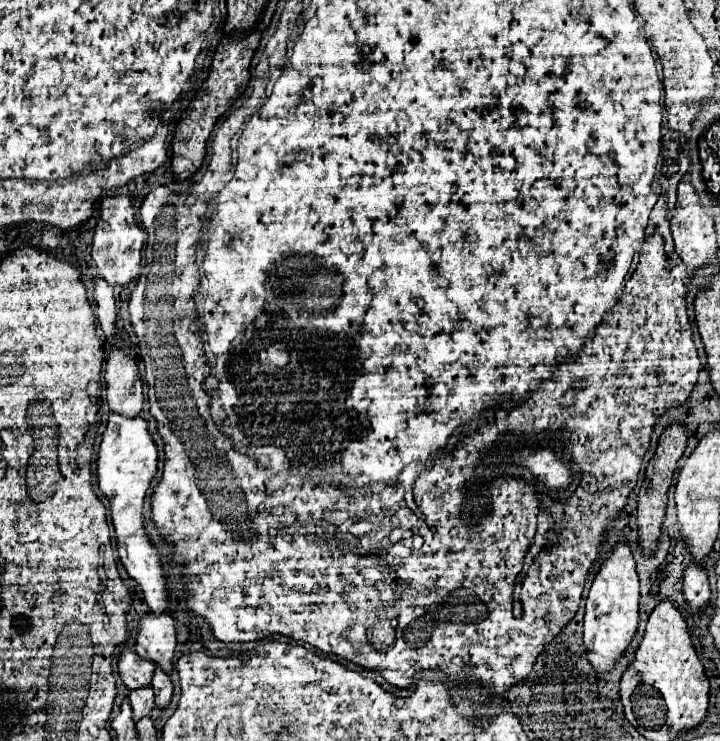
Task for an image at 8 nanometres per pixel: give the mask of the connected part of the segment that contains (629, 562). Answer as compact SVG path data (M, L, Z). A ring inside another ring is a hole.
M617 541L613 551L603 561L595 581L589 589L585 603L585 647L587 657L593 663L595 671L609 671L621 653L631 643L637 623L639 623L639 577L635 571L635 559L631 553L631 545L627 541Z

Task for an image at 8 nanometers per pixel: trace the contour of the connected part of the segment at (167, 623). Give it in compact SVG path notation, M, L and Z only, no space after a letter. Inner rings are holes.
M147 611L141 615L135 651L141 657L161 665L165 673L171 673L175 653L175 623L169 611L163 611L161 615Z

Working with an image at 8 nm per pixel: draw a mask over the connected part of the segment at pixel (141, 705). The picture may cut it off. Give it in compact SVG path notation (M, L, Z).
M151 687L133 689L133 691L129 691L129 701L131 701L131 709L133 709L133 719L139 721L141 717L149 715L151 709L155 707L153 689L151 689Z

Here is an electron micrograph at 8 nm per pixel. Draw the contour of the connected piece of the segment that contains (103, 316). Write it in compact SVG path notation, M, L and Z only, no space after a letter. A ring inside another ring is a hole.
M93 277L93 285L95 285L95 305L97 305L97 319L101 323L103 333L107 335L107 341L115 343L111 337L115 333L115 319L117 319L117 311L115 311L115 297L113 297L113 287L103 281L103 277Z

